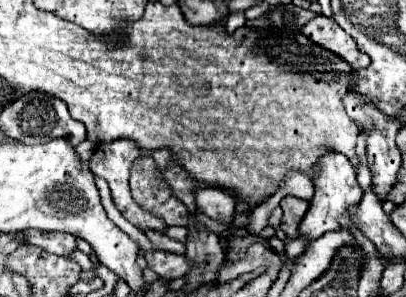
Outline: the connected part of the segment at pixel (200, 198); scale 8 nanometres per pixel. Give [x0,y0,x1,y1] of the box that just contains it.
[195,188,235,222]

